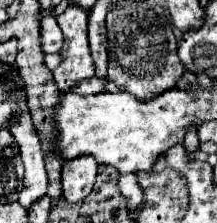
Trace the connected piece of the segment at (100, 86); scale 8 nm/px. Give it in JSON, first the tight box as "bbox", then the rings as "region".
{"bbox":[72,78,106,94],"region":[[[100,78],[84,80],[76,88],[72,88],[72,92],[76,92],[76,94],[100,94],[100,92],[106,92],[106,82]]]}

